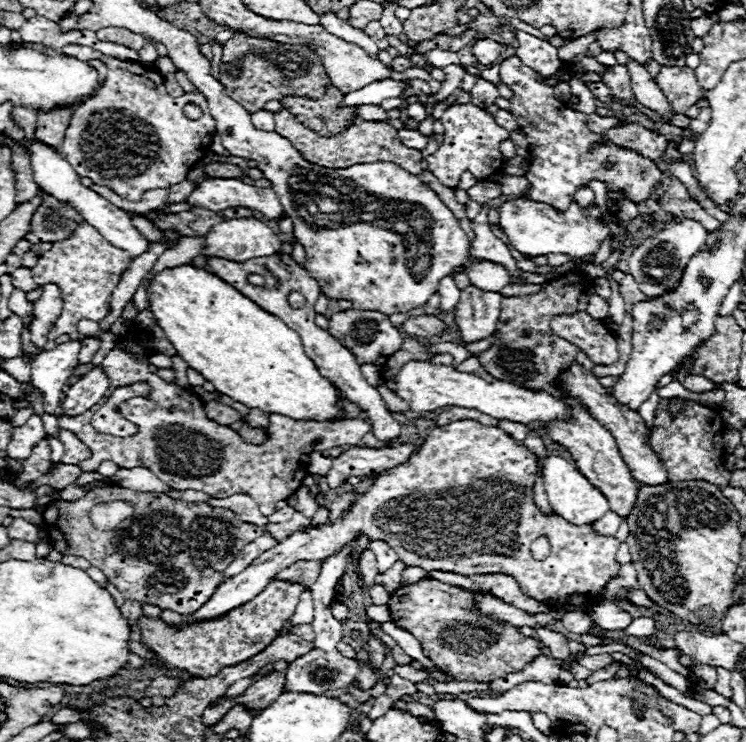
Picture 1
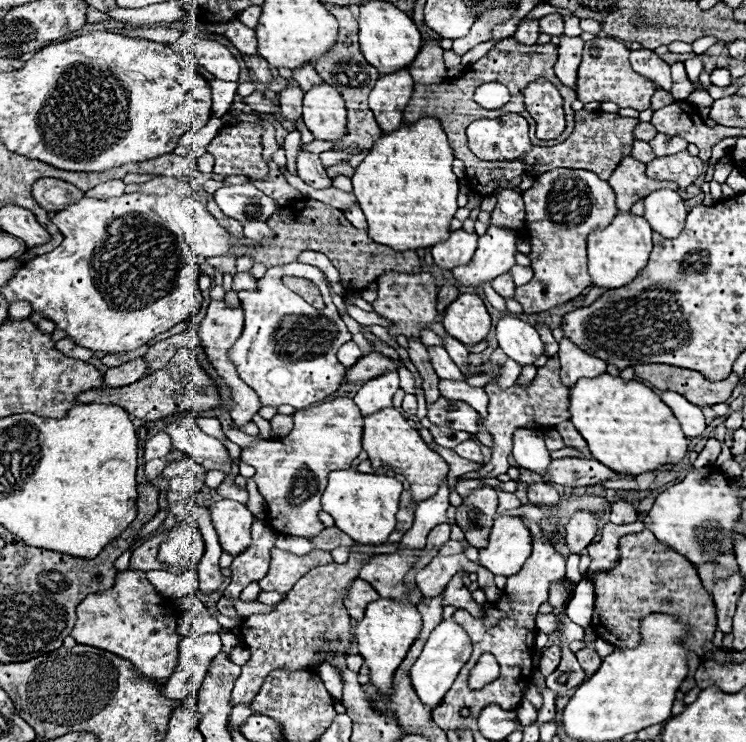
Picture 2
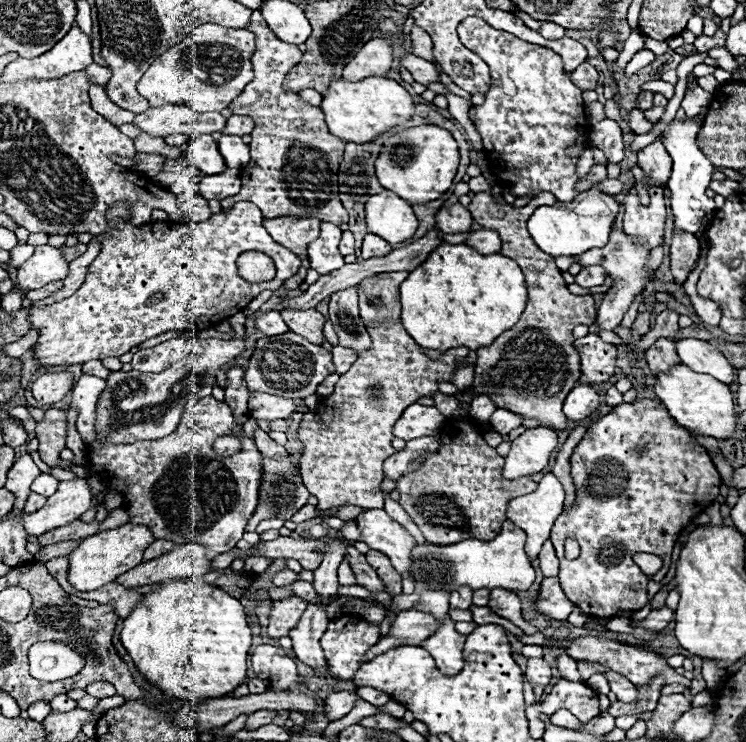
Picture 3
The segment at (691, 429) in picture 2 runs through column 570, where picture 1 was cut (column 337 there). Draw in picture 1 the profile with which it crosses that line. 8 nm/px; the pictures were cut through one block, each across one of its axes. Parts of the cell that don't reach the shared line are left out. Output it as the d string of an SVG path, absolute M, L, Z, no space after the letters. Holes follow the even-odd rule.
M188 264L176 266L176 268L168 268L168 270L160 272L160 274L156 276L156 280L152 282L150 292L148 292L148 302L150 302L150 310L152 310L152 314L154 314L154 320L156 320L156 322L160 324L160 328L164 330L164 334L166 334L168 340L170 340L170 344L176 348L178 356L184 358L184 360L188 362L188 366L194 368L196 372L200 372L208 382L212 382L218 392L230 396L232 400L236 400L236 402L240 402L240 404L244 404L244 406L248 406L248 408L258 408L258 410L262 410L262 412L266 412L266 414L282 414L282 416L288 416L288 418L292 418L292 420L306 420L306 422L310 422L310 420L316 420L316 422L338 422L338 420L344 420L344 418L338 418L338 412L342 412L342 406L338 404L338 400L340 400L338 388L336 388L330 380L326 380L324 376L320 376L316 364L306 356L304 346L302 346L302 342L300 342L300 336L298 336L292 328L288 328L282 320L278 320L276 316L272 316L272 314L268 314L266 310L262 310L258 304L254 304L252 300L248 300L244 294L240 294L236 288L232 288L230 284L226 284L224 280L220 280L218 276L208 274L208 272L204 272L204 270L196 270L196 268L188 266Z

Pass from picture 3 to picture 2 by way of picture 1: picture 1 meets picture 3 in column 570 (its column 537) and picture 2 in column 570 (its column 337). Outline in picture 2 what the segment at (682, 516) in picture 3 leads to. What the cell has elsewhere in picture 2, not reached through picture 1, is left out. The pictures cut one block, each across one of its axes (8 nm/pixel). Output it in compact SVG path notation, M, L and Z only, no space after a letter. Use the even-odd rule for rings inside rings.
M576 512L564 528L566 546L572 554L582 554L596 536L596 516L588 512Z

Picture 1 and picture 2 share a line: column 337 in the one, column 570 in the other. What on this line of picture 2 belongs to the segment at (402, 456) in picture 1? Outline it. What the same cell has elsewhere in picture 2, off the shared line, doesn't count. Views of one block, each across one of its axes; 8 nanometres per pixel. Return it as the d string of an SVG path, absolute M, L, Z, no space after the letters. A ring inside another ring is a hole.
M558 458L552 460L546 470L550 482L568 486L568 488L582 488L582 486L594 486L602 484L606 480L618 478L610 468L604 468L594 458L582 460L582 458Z

